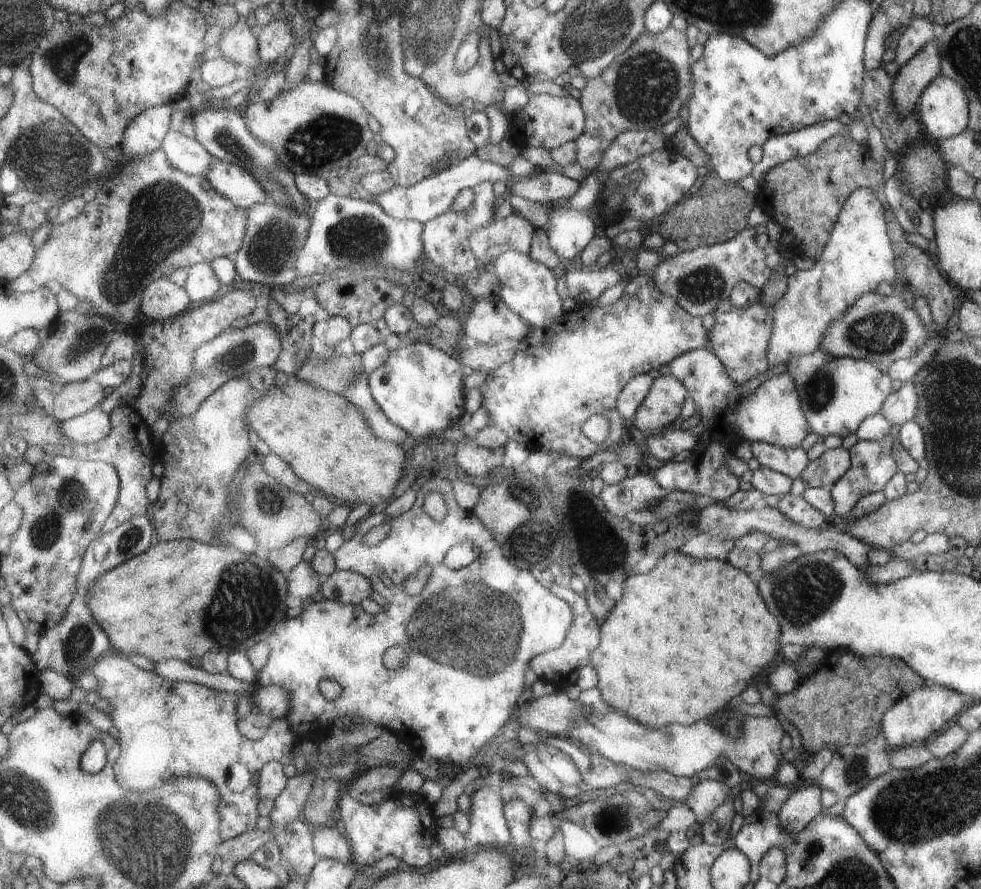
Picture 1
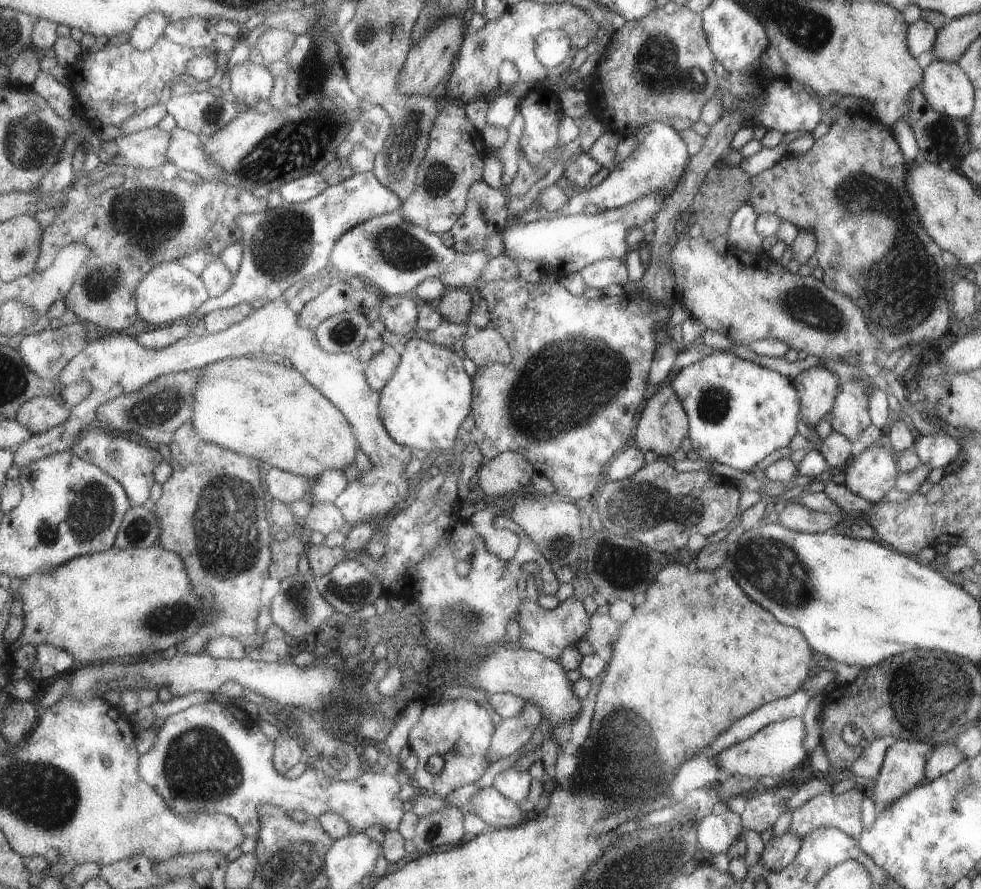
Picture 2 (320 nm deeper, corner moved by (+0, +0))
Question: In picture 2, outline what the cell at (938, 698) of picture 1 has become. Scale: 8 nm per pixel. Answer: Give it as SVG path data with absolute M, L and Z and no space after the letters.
M901 739L887 747L881 768L873 778L871 798L873 798L872 801L876 812L888 807L894 799L899 798L902 794L924 782L924 764L926 758L930 755L931 749L924 742Z

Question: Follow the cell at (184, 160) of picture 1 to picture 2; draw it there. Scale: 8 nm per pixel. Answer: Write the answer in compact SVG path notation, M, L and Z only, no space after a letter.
M149 127L128 135L120 134L110 141L102 141L97 151L100 165L127 165L135 168L160 168L168 161L172 130L165 132Z

